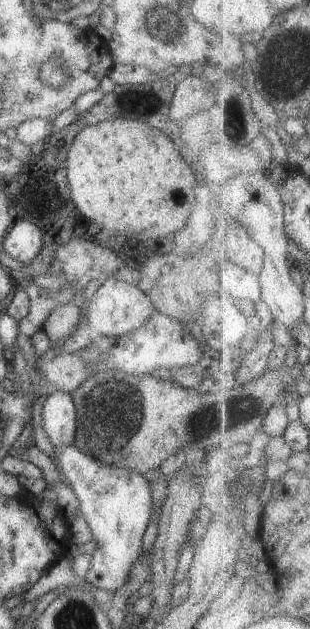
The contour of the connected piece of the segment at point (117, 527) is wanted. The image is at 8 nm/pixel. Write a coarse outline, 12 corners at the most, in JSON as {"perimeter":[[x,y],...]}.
{"perimeter":[[74,444],[53,459],[97,543],[85,582],[117,598],[143,549],[150,482]]}

